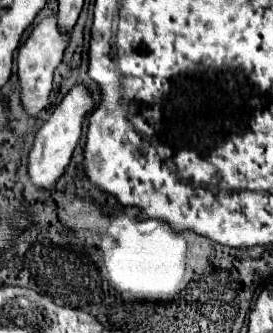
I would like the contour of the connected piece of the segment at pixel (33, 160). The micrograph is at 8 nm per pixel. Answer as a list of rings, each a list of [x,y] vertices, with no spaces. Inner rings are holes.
[[[76,84],[72,86],[72,90],[62,98],[62,102],[58,104],[58,108],[52,112],[52,116],[44,122],[44,126],[40,128],[40,132],[36,134],[34,140],[34,148],[28,156],[28,172],[32,182],[38,188],[50,188],[54,186],[56,178],[64,174],[64,168],[70,162],[70,156],[80,140],[82,134],[82,122],[86,118],[86,114],[90,114],[94,110],[94,98],[90,94],[90,90],[84,84]]]

